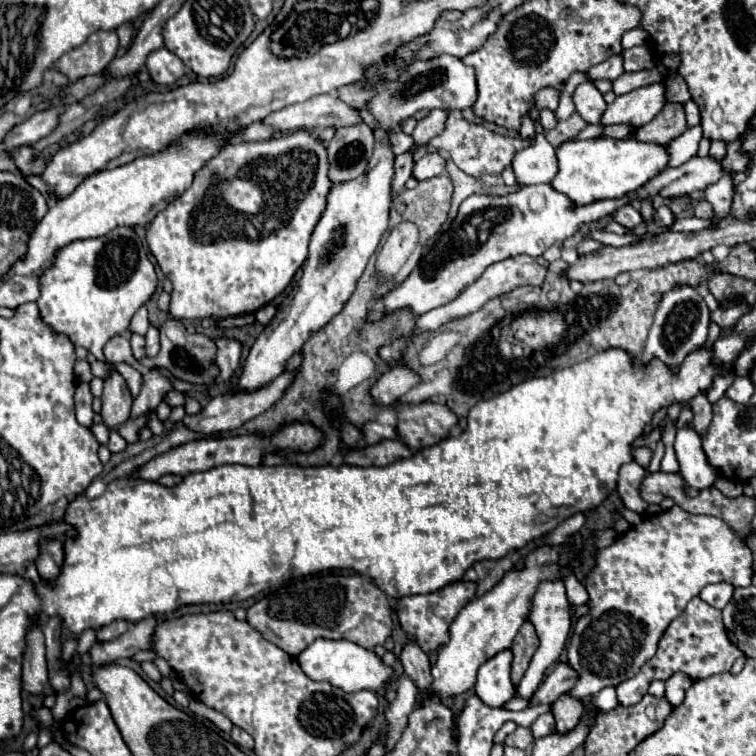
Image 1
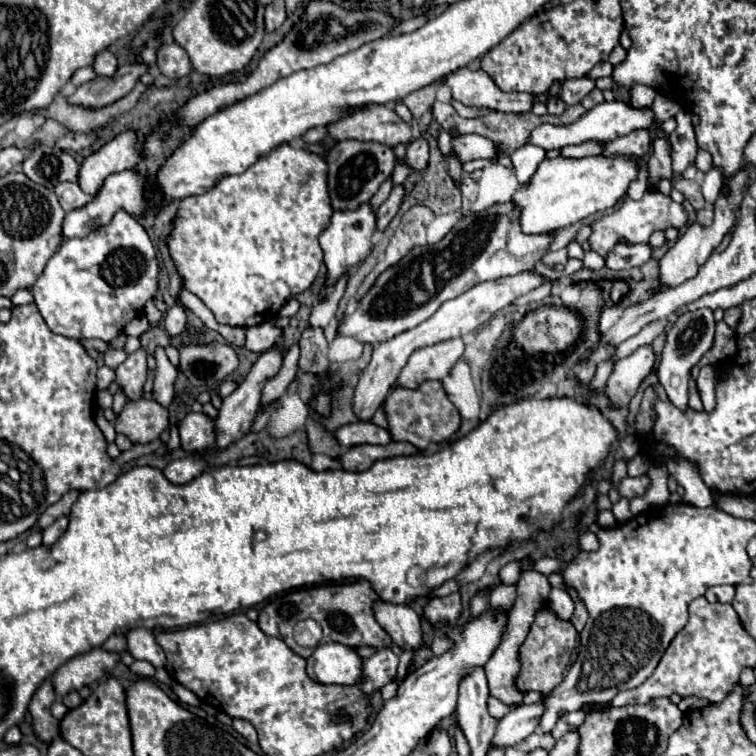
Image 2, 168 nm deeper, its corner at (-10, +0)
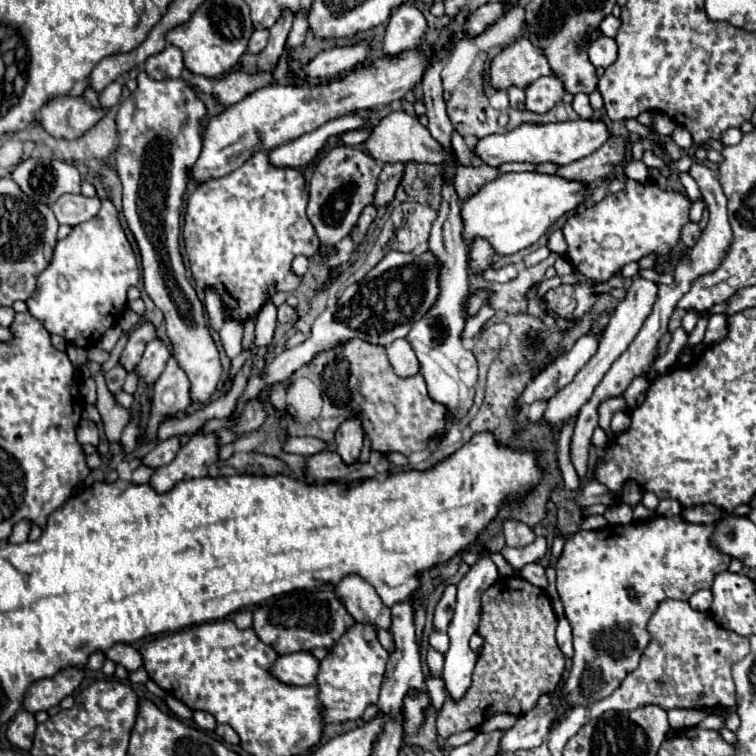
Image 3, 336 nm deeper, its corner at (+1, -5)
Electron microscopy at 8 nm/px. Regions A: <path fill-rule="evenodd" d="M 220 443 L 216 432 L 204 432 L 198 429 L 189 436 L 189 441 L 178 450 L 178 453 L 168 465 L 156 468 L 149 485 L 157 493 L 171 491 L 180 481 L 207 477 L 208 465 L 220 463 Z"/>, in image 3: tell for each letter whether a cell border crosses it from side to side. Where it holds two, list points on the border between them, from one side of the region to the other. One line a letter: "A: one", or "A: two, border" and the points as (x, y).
A: one

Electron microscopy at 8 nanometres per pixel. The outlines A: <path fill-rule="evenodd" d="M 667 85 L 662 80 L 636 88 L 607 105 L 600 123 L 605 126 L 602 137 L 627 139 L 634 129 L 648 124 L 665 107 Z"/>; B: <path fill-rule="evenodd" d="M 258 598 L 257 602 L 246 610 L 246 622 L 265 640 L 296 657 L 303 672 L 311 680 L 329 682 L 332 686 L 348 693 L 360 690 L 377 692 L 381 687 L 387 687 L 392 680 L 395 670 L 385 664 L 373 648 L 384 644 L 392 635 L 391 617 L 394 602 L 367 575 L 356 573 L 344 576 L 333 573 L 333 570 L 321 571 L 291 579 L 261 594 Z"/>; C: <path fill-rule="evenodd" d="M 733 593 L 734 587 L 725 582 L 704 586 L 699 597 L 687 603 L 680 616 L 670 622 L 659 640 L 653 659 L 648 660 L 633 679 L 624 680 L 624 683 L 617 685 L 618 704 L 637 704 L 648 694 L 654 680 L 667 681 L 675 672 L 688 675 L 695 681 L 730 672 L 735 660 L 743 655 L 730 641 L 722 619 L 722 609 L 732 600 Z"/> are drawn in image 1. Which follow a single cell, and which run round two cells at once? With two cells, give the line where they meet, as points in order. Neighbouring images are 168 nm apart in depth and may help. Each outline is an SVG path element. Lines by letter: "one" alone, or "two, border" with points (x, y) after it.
A: two, border (605, 126), (623, 122), (629, 123), (634, 128)
B: two, border (372, 650), (348, 639), (325, 639), (318, 637), (295, 656)
C: two, border (699, 597), (710, 605), (721, 610)

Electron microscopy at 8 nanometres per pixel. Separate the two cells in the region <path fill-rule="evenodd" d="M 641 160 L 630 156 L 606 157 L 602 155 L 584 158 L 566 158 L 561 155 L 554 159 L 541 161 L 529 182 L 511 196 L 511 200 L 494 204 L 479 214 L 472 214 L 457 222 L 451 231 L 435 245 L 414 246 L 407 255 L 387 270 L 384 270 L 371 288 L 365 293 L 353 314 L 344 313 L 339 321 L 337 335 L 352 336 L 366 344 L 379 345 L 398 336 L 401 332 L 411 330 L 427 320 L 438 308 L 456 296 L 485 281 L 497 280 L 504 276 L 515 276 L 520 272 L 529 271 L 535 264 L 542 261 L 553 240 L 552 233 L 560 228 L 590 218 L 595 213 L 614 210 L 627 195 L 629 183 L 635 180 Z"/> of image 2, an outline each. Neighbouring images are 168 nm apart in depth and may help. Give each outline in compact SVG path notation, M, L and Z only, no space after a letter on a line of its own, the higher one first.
M561 155L541 161L529 182L511 196L520 210L523 234L552 234L560 228L590 218L595 213L614 210L627 195L629 183L635 180L641 160L630 156L566 158Z
M513 202L494 204L479 214L462 218L435 245L414 246L399 263L377 277L359 299L361 306L353 314L344 313L337 335L352 336L361 346L379 345L419 326L444 302L461 296L476 284L529 271L542 261L553 238L552 234L523 234L519 215L520 210Z

